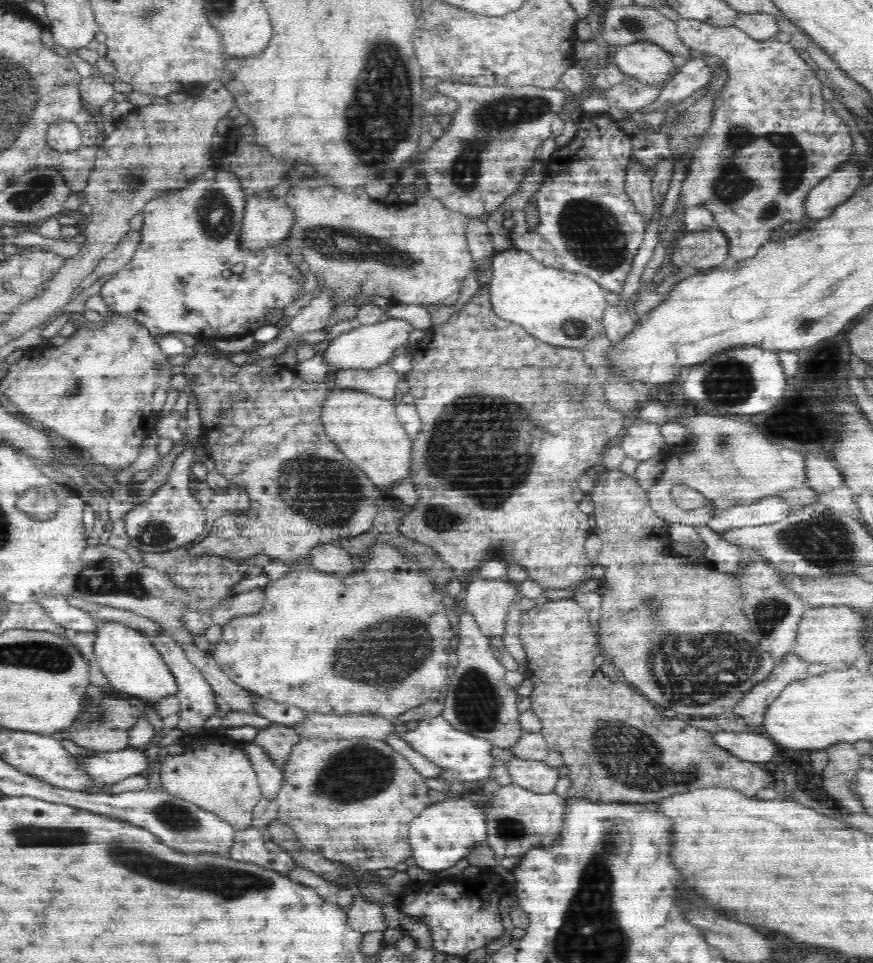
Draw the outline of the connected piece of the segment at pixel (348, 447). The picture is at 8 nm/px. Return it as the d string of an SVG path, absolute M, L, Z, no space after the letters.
M332 388L322 404L322 424L330 440L334 440L346 456L360 466L366 476L387 495L388 486L398 478L406 478L412 441L394 416L397 399L384 399L360 388Z

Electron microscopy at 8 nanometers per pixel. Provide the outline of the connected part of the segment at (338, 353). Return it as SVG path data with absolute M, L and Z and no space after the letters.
M384 318L380 323L364 324L359 328L340 334L332 340L324 351L325 360L331 369L340 368L372 368L392 358L392 352L402 345L407 345L410 333L414 328L410 322L402 318Z

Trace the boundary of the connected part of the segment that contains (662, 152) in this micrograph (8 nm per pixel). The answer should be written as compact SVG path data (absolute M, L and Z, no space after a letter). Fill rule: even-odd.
M653 129L647 133L638 133L631 135L633 148L631 156L641 160L646 164L650 164L652 175L652 166L658 157L671 158L670 151L668 151L668 143L664 142L663 131Z

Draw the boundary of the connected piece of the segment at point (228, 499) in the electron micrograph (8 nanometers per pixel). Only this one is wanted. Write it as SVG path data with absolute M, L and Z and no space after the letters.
M197 482L197 491L197 500L204 509L205 522L208 524L213 524L224 514L244 515L251 505L247 492L238 485L230 484L230 490L219 493L206 482Z

